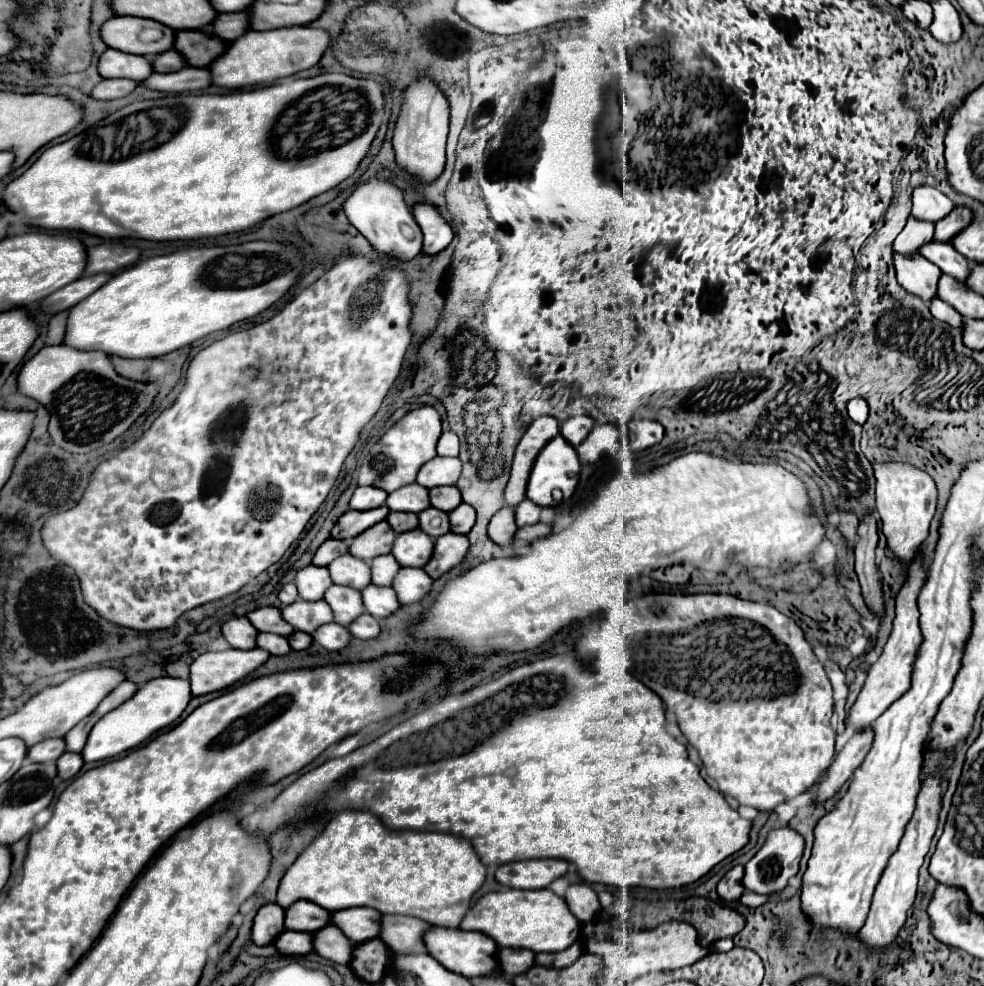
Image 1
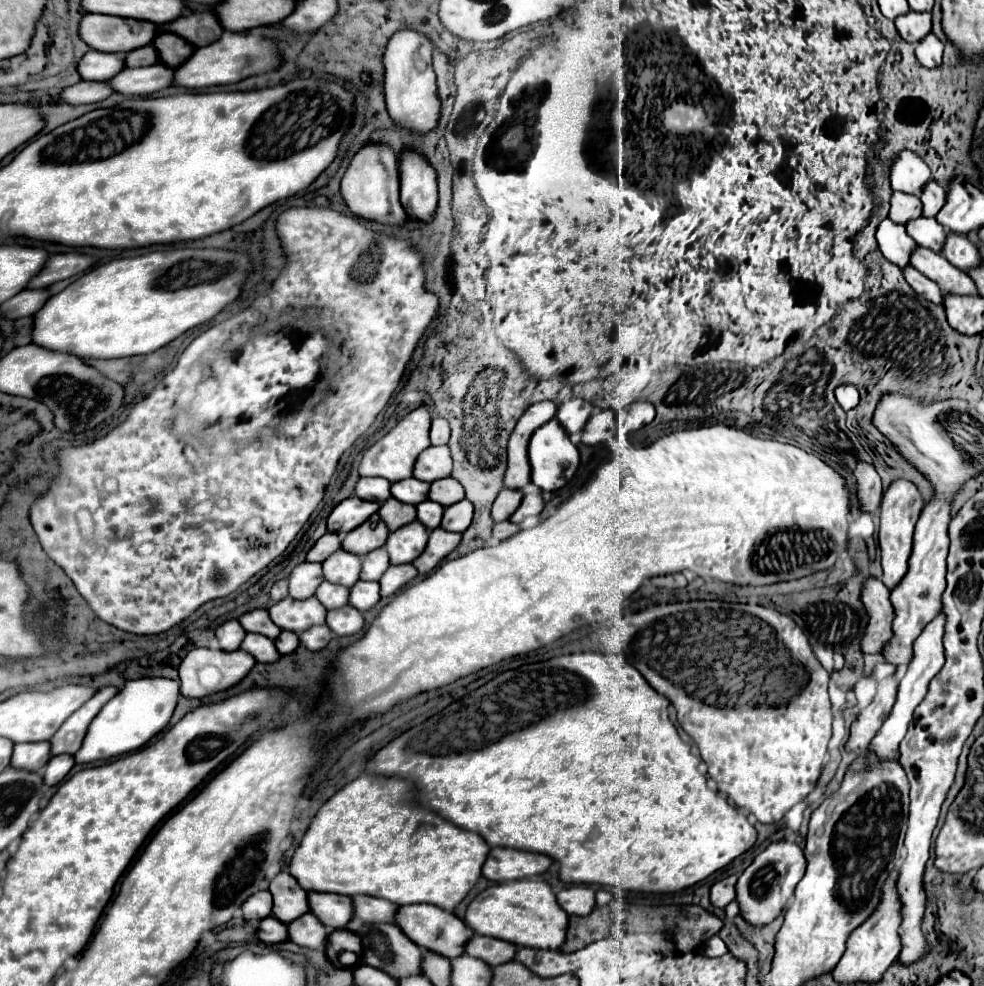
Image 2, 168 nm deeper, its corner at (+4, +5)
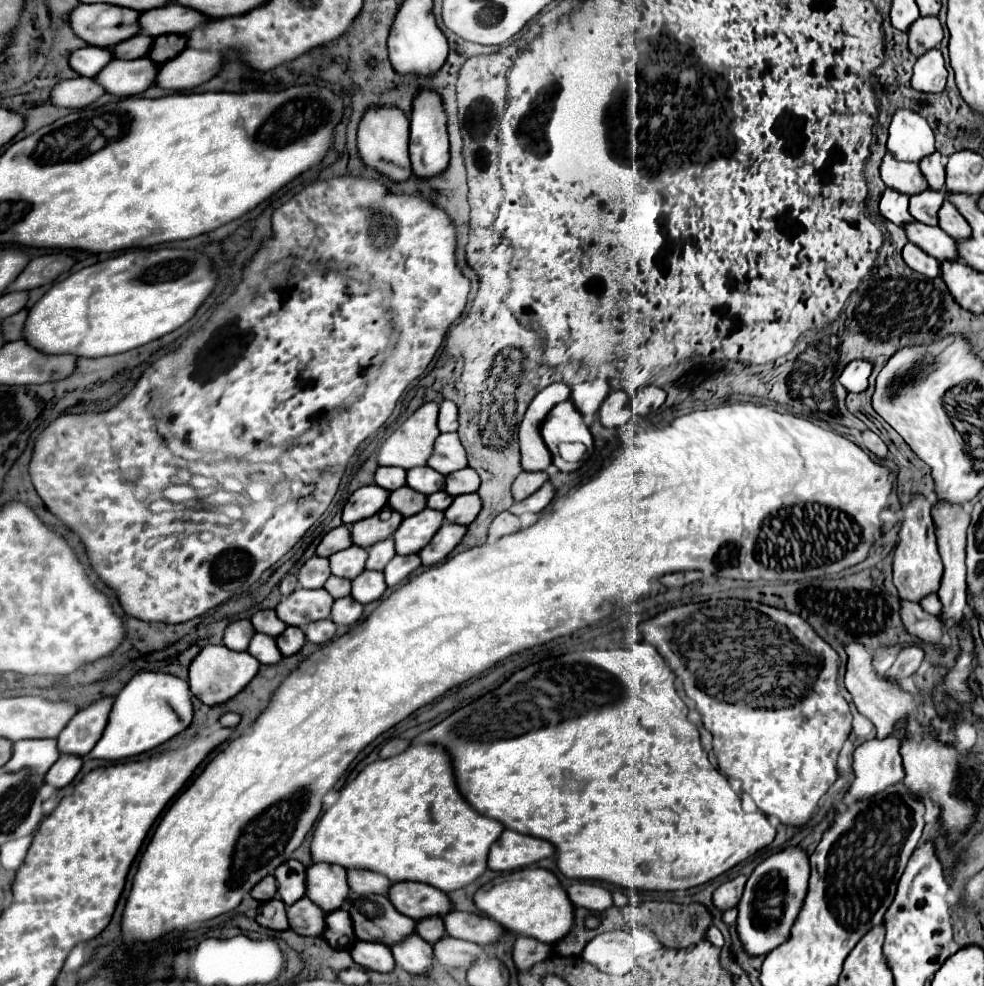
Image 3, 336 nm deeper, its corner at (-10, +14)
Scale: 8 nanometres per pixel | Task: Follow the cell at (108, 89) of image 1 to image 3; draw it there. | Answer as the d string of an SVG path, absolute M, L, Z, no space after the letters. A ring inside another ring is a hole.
M77 77L77 79L67 79L61 81L53 87L51 91L51 101L57 107L87 107L89 103L97 101L101 95L105 93L105 89L89 77Z

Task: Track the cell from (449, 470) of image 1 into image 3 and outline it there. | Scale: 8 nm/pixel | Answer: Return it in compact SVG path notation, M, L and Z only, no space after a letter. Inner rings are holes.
M441 433L435 441L435 449L433 449L433 455L429 457L427 465L443 475L449 475L457 469L467 467L467 453L459 441L459 435Z

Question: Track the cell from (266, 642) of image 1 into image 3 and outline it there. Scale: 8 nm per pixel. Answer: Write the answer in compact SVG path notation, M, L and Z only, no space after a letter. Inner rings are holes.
M255 633L247 651L265 665L277 663L283 657L279 647L277 647L277 639L271 637L271 635L265 635L265 633Z

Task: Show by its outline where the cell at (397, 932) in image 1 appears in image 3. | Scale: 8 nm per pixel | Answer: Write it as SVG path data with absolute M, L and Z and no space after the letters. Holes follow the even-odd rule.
M347 873L349 881L351 881L351 891L355 891L357 895L389 895L391 889L391 881L387 881L387 877L379 875L379 873Z

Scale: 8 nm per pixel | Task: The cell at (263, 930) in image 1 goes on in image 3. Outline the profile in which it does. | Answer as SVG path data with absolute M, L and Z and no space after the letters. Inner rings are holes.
M273 875L265 877L263 881L259 881L259 885L255 885L255 889L251 891L251 897L261 901L261 903L275 899L275 895L277 895L277 881L275 881Z

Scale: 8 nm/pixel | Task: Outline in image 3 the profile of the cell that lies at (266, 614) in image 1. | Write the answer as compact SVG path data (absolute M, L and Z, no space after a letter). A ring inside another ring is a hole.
M261 609L261 611L257 611L251 617L251 623L253 623L255 631L267 633L271 637L279 637L287 629L287 625L277 617L275 609Z

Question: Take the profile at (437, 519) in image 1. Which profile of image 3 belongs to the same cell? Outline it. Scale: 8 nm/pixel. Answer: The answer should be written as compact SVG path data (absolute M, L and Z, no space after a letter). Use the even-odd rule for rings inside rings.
M437 491L433 495L427 497L427 507L429 509L437 509L437 511L445 511L449 505L453 503L453 497L445 491Z

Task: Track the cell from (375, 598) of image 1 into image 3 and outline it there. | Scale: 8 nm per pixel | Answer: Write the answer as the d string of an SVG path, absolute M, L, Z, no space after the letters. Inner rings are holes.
M363 571L351 583L353 583L351 597L355 597L355 601L359 601L363 605L377 601L387 589L387 583L385 583L385 577L381 571Z

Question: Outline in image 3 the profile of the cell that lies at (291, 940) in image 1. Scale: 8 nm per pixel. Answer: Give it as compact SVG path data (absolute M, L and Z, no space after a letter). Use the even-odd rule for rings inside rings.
M271 899L265 905L259 907L257 913L257 923L275 931L285 931L289 929L289 921L287 921L287 907L283 905L283 901L279 899Z

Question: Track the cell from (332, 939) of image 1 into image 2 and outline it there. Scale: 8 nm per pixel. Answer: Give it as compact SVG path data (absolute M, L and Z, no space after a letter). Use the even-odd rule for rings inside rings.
M309 912L309 914L303 914L301 918L297 918L297 922L289 922L287 934L289 934L289 940L295 942L297 946L311 948L311 950L323 950L327 936L329 936L329 928L325 928Z

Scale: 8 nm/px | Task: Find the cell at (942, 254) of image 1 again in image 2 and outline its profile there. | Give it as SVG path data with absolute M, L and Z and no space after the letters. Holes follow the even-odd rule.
M913 218L913 222L905 224L907 234L919 244L933 252L941 252L941 246L945 242L945 230L935 218Z

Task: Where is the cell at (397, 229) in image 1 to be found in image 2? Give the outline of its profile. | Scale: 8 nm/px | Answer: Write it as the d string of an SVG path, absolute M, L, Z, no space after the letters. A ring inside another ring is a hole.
M367 142L349 162L345 176L341 180L341 194L349 210L361 218L377 220L383 224L403 224L405 210L399 202L399 170L397 156L387 144Z

